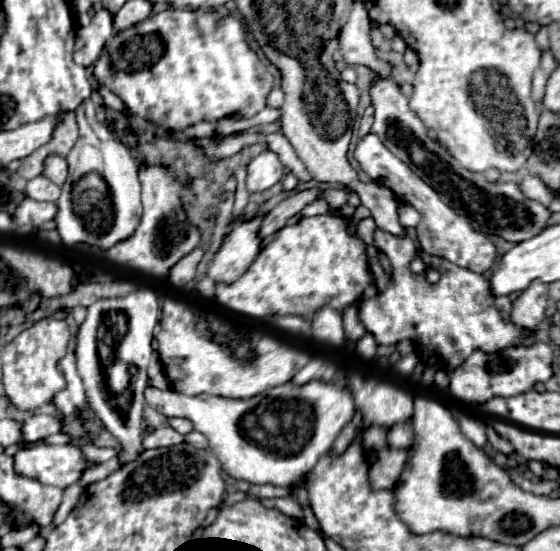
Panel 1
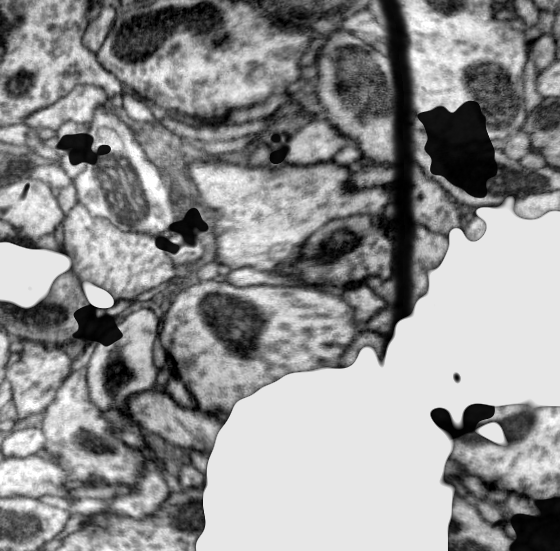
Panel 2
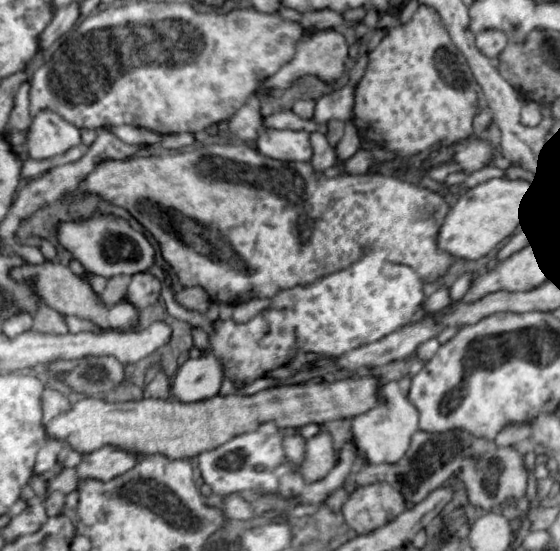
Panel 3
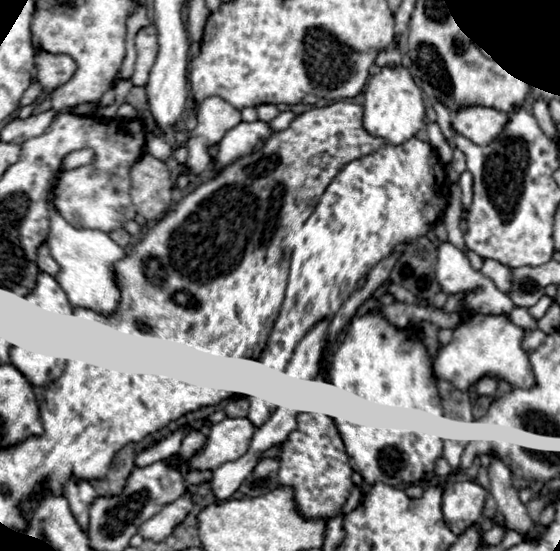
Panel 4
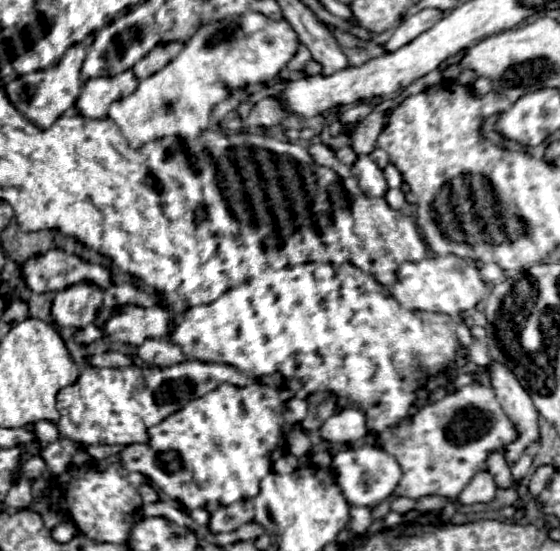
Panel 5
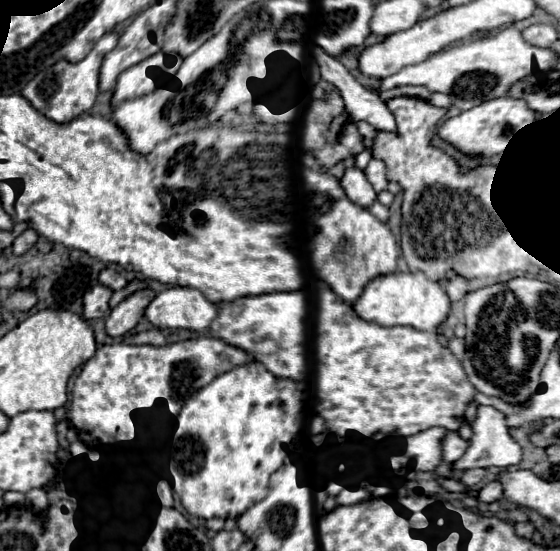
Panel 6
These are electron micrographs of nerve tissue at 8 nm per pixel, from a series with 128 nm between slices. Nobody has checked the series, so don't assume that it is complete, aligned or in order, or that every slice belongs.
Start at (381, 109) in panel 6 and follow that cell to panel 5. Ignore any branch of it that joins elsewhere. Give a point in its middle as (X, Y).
(320, 42)

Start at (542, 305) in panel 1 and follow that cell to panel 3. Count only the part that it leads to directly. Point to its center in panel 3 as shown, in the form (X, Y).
(529, 268)

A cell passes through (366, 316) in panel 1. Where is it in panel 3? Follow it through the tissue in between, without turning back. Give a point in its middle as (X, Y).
(239, 222)

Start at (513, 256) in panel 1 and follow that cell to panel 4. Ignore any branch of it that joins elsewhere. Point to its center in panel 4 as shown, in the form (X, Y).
(395, 110)

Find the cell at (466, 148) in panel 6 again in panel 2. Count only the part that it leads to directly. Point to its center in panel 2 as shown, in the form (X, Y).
(557, 80)

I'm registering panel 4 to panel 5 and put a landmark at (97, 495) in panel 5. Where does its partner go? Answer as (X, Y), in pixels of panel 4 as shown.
(395, 545)

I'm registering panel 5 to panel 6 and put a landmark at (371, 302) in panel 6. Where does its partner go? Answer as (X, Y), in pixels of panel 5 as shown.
(391, 283)

